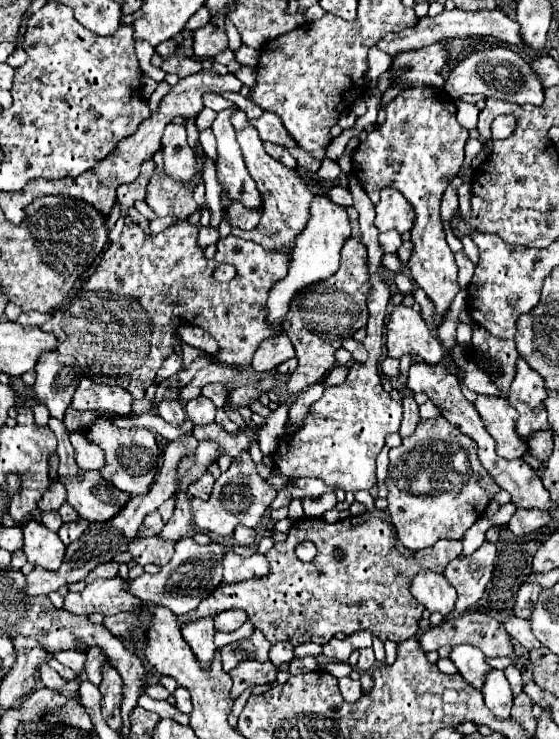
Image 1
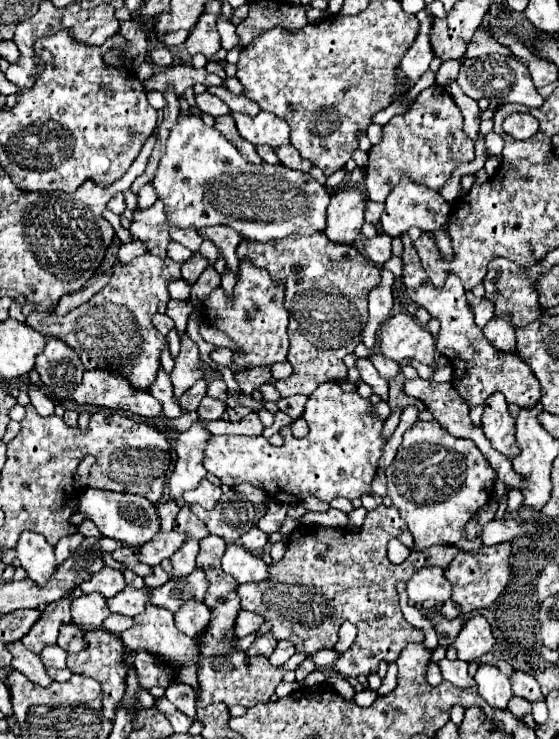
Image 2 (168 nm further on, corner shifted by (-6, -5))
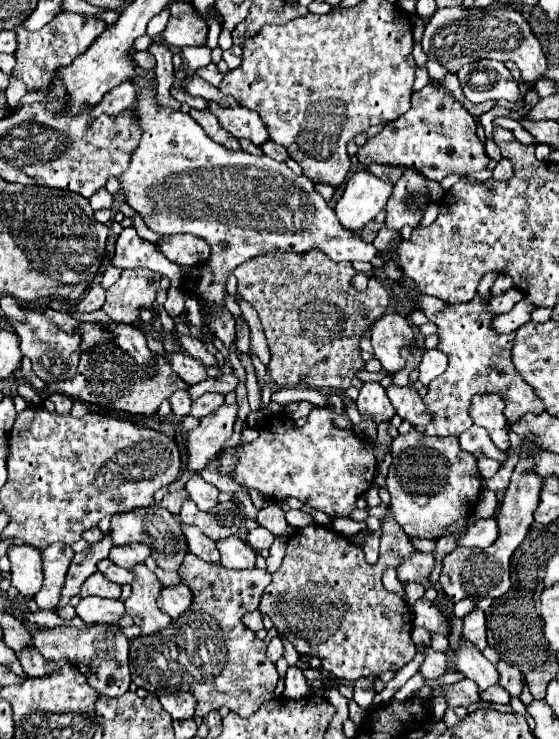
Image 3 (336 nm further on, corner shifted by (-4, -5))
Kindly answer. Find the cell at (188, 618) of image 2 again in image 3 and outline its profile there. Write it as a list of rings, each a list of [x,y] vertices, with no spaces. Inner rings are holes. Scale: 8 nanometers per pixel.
[[[184,584],[162,588],[160,592],[160,608],[162,612],[170,614],[174,620],[178,620],[178,616],[186,612],[190,604],[192,604],[192,592]]]

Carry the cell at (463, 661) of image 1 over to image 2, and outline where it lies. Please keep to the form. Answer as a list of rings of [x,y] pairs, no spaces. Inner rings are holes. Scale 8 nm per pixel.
[[[440,660],[438,662],[440,666],[440,672],[442,672],[442,678],[452,682],[454,686],[474,686],[474,678],[468,676],[468,664],[462,662],[462,660]]]

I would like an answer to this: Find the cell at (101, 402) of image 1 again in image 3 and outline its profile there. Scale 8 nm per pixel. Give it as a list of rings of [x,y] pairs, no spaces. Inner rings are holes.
[[[104,342],[98,348],[80,356],[80,366],[78,366],[76,376],[72,380],[62,382],[60,392],[70,396],[72,400],[106,406],[106,408],[114,408],[114,410],[122,410],[122,412],[130,412],[130,414],[154,416],[164,398],[170,398],[180,388],[188,388],[188,384],[180,376],[174,374],[170,364],[160,354],[156,354],[156,362],[158,362],[156,376],[146,378],[132,356],[128,356],[116,344]]]

